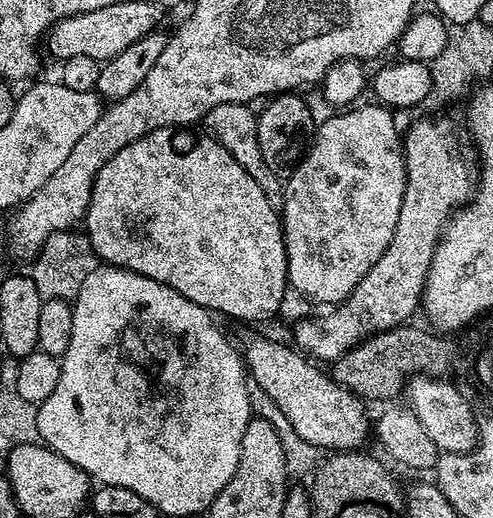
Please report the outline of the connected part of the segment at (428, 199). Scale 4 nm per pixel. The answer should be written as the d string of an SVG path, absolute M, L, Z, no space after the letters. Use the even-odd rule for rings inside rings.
M419 119L411 128L406 128L405 138L403 139L403 154L407 160L407 184L405 185L405 193L403 194L403 204L401 205L401 213L397 217L397 229L393 229L393 241L389 241L389 249L385 249L385 253L377 261L377 265L373 265L373 269L369 269L369 273L360 279L359 284L351 290L351 295L344 302L338 304L327 316L319 315L316 319L303 319L295 327L295 340L293 340L294 346L298 348L302 354L310 357L312 360L320 361L319 359L328 359L328 361L334 361L353 349L359 343L362 343L368 336L377 334L379 331L387 331L393 329L399 324L406 324L411 314L414 311L418 312L421 307L421 300L423 297L423 286L427 280L427 274L429 273L429 265L433 261L433 253L437 249L439 244L439 238L443 236L443 228L447 226L453 212L464 206L474 196L475 188L477 186L477 171L471 163L462 155L463 147L459 144L459 131L455 128L455 123L451 119Z

